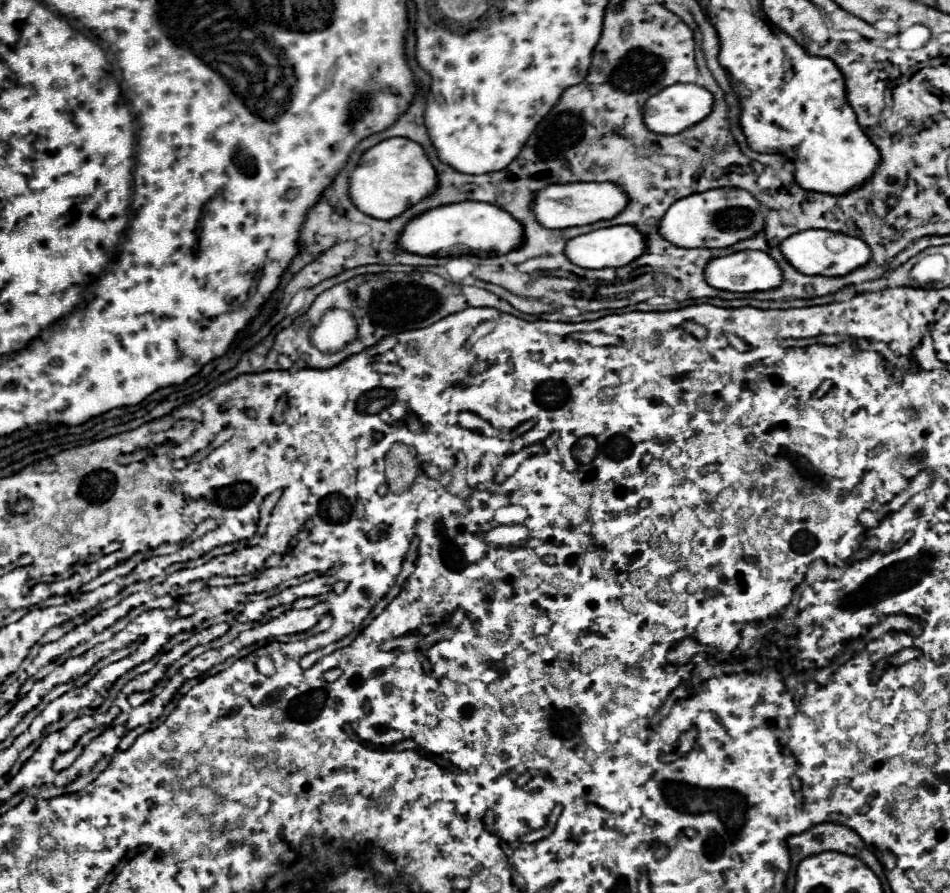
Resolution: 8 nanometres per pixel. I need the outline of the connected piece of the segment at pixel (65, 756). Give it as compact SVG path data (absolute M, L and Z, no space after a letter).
M76 745L71 750L60 754L53 763L53 770L56 772L60 772L63 769L69 767L76 760L76 758L80 755L81 752L82 747Z

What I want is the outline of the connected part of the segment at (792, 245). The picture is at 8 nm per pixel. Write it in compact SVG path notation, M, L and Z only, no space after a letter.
M826 229L798 231L780 243L780 251L788 259L788 263L794 269L798 269L800 273L804 273L804 275L826 275L826 277L846 275L846 273L862 267L870 259L870 249L862 239L850 237L844 233L826 231Z

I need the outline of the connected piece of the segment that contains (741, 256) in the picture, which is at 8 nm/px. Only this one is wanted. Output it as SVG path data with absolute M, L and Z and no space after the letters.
M738 251L710 259L704 277L708 285L736 293L768 291L782 283L780 267L764 251Z

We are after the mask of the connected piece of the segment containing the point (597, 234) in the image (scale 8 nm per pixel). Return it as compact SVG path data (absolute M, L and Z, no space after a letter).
M614 225L590 231L586 235L578 235L570 239L564 247L564 255L578 267L584 269L604 269L604 267L622 267L632 263L636 257L644 253L644 235L640 235L634 227Z

